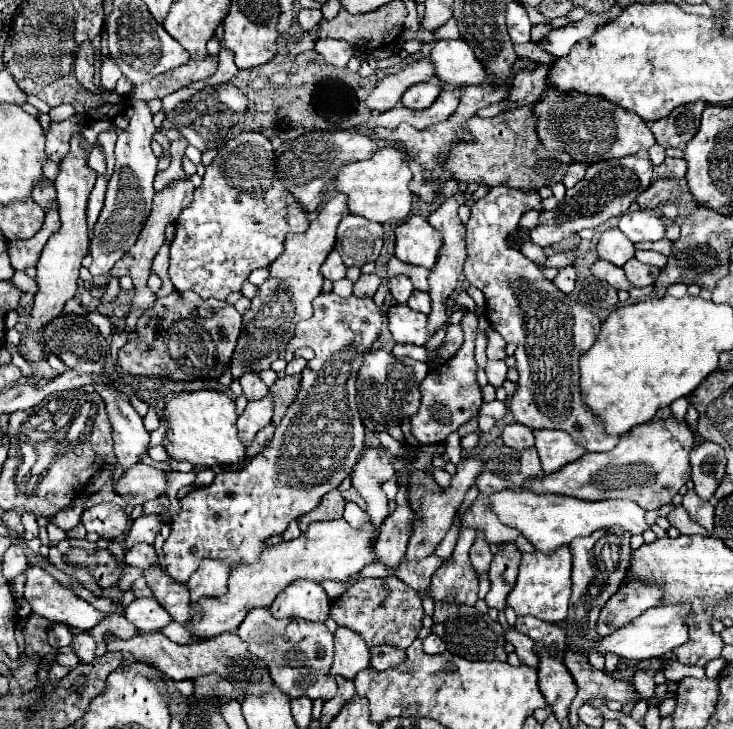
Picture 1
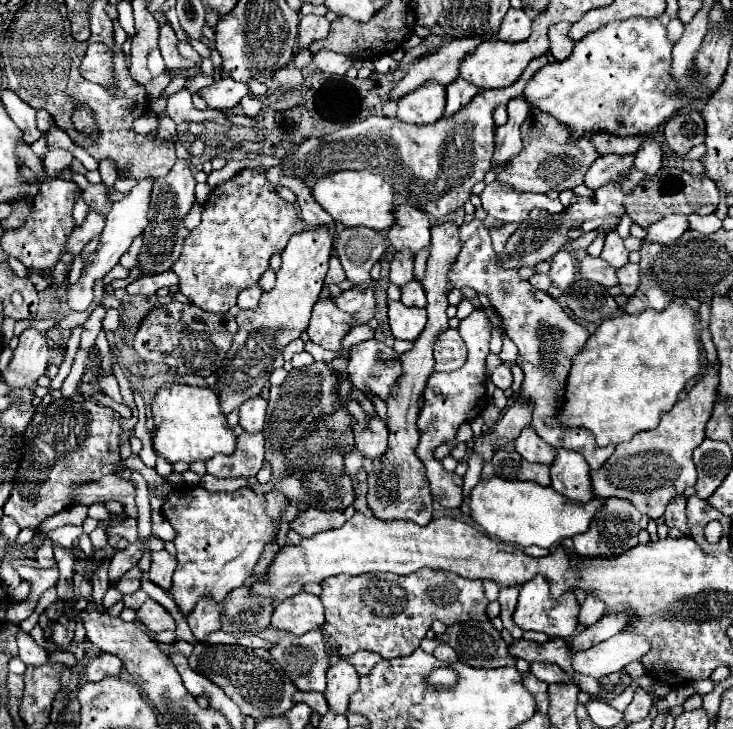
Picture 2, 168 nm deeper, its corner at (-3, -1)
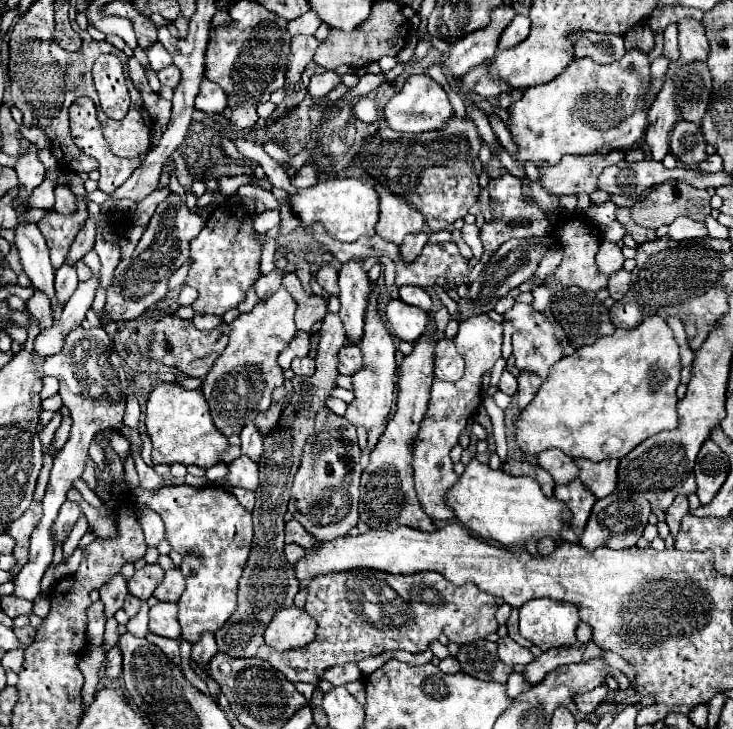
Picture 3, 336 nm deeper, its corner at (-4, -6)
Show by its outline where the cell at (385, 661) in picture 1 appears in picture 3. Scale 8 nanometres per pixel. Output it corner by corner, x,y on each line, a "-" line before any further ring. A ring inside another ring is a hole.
347,663
347,665
335,665
333,669
325,671
321,675
321,679
329,681
331,685
345,685
349,681
359,681
361,679
361,671
357,667
357,663

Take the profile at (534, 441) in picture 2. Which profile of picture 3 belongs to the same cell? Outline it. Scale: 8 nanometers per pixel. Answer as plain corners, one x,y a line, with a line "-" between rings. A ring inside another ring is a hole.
547,449
537,455
537,465
549,471
557,485
565,485
579,477
579,469
571,457
567,457
559,449

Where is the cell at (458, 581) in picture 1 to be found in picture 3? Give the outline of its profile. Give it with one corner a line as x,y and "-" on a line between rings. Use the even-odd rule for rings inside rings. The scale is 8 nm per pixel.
351,569
349,573
313,577
303,609
317,621
315,639
307,647
277,653
261,645
257,651
259,659
269,661
291,683
307,681
317,685
319,675
331,665
357,663
387,649
421,653
439,635
447,635
457,645
467,645
497,631
493,595
477,589
477,585
457,587
433,571
391,575
375,569

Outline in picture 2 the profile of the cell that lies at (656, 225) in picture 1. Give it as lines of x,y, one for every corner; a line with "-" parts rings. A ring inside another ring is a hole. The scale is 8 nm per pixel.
672,214
666,216
664,220
658,220
656,224
650,224
646,230
646,240
648,242
660,242
660,244
668,244
678,240
688,228
686,216
682,214

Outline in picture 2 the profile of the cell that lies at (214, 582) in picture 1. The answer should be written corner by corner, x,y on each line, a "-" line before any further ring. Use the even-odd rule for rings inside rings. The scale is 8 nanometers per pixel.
202,596
194,610
186,616
188,626
198,642
202,642
212,630
222,628
222,616
224,616
224,602
214,602
210,596

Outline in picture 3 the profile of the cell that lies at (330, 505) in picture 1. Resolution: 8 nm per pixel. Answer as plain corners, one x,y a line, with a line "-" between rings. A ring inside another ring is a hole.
291,519
285,523
285,543
295,543
305,549
311,549
313,539
309,533
305,533
305,529
295,519

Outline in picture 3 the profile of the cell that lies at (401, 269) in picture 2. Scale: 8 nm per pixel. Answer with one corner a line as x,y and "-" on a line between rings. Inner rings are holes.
423,231
405,237
405,241
401,243
401,257
403,257
407,263
411,263
411,261
421,253
421,249
425,247
427,241
429,241
429,237
427,237

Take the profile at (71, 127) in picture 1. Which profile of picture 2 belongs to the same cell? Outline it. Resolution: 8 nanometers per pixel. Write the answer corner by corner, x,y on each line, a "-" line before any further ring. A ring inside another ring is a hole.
50,150
46,156
44,156
44,168
48,172
50,178
54,178
62,168
70,168
70,162
74,160
72,152
70,150

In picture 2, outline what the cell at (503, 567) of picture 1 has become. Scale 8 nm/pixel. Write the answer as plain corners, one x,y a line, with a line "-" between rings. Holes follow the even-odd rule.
512,586
512,588
500,588
500,596
498,596
498,602
500,602
500,618
504,622
504,628
516,638
520,640
522,638
522,630
514,624
512,620
512,612
516,608
516,600
518,600
518,590
520,586

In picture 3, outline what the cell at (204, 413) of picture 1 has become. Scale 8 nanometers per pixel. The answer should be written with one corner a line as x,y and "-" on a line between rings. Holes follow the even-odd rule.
159,383
147,399
145,431
153,445
153,463
183,463
203,469
219,463
219,455
229,447
227,439
215,429
207,401
201,391
181,389
177,383

